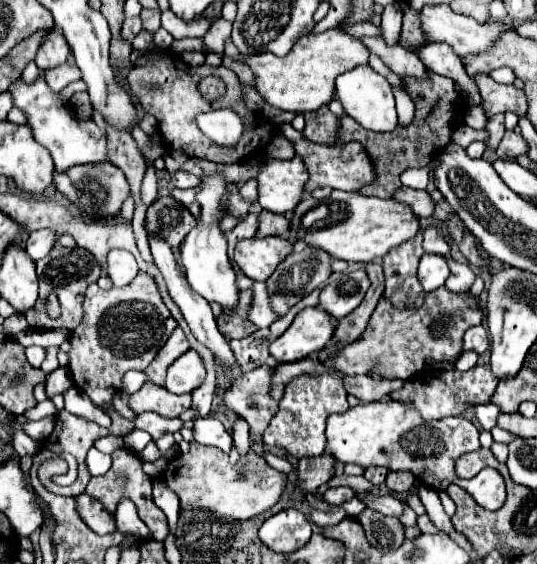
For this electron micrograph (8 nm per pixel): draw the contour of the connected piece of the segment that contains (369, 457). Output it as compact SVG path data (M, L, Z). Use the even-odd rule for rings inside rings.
M381 400L359 404L347 412L333 414L327 420L327 452L339 462L361 464L361 466L385 466L389 470L407 470L415 474L421 482L435 486L443 492L449 484L465 488L479 506L487 510L499 510L505 502L505 480L495 468L483 468L477 476L463 480L455 472L455 462L459 456L479 450L479 430L477 426L463 418L443 418L443 420L423 420L413 406L399 400Z

